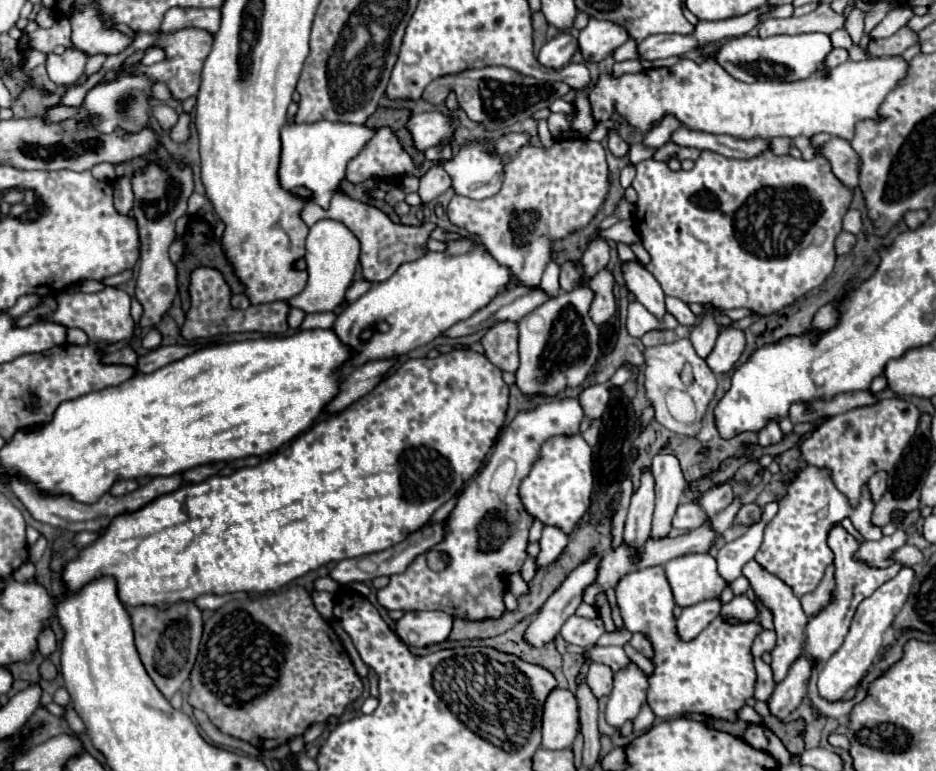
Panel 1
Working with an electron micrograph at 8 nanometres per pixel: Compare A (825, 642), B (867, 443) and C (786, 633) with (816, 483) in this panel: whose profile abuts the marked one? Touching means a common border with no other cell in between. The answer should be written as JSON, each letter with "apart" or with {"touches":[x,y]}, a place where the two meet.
{"A":{"touches":[827,542]},"B":{"touches":[835,485]},"C":{"touches":[777,577]}}

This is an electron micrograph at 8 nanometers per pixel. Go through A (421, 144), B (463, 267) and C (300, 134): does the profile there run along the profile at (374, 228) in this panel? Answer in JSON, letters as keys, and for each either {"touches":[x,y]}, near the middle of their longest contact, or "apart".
{"A":"apart","B":{"touches":[399,268]},"C":{"touches":[329,202]}}

